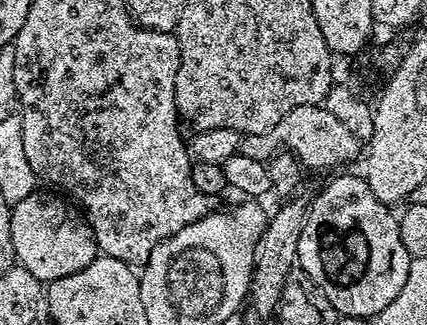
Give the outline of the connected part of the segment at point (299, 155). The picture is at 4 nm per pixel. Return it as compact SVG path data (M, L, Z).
M322 105L296 107L288 111L288 115L284 115L284 119L280 119L280 123L276 123L276 127L267 133L245 134L238 152L248 159L269 162L275 153L288 151L307 170L334 169L337 165L346 165L357 153L359 156L360 142L346 126L345 120L341 116L338 118L333 111L333 108Z

